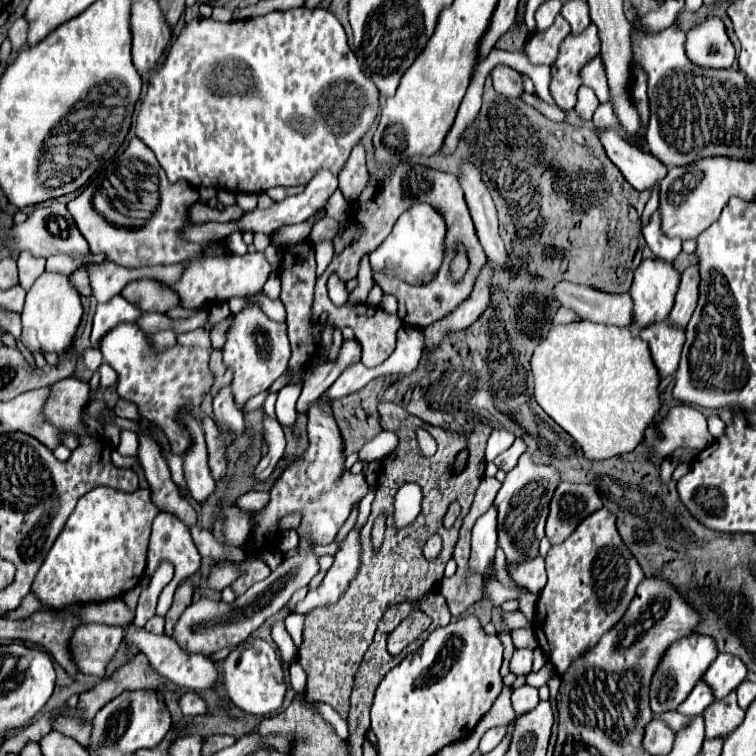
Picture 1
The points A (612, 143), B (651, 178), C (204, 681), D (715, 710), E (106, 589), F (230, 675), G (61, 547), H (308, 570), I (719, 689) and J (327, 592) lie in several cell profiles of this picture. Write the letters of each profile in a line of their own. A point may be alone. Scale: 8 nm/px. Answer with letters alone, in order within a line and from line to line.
A B
C
D
E G
F
H
I
J

